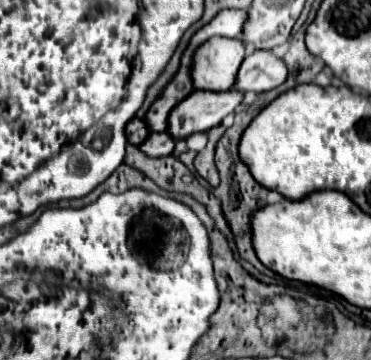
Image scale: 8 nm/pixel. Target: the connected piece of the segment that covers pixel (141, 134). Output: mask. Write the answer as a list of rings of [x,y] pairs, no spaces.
[[[134,118],[134,120],[130,122],[130,126],[126,126],[126,134],[128,134],[128,142],[132,142],[132,144],[140,146],[140,144],[148,138],[150,128],[148,128],[148,124],[146,124],[144,120]]]

